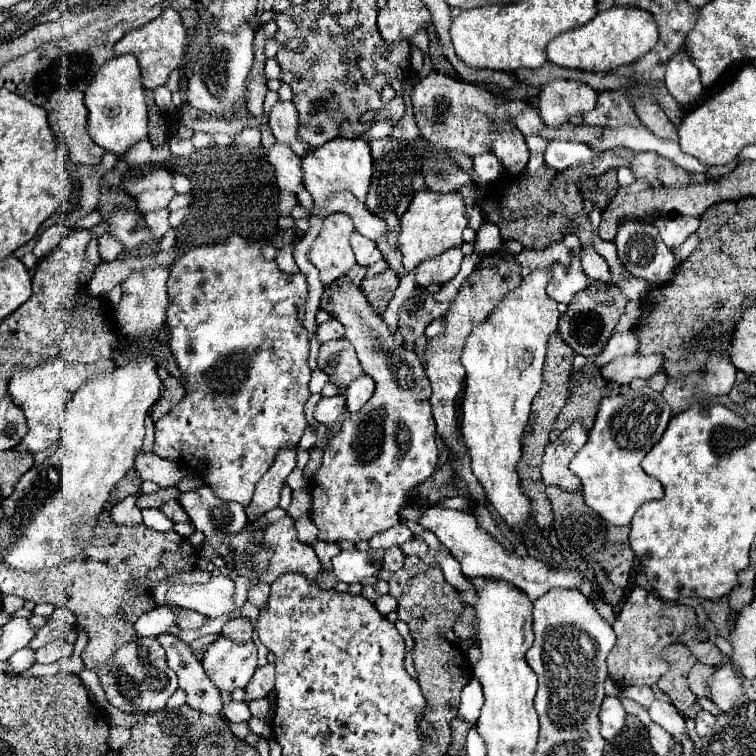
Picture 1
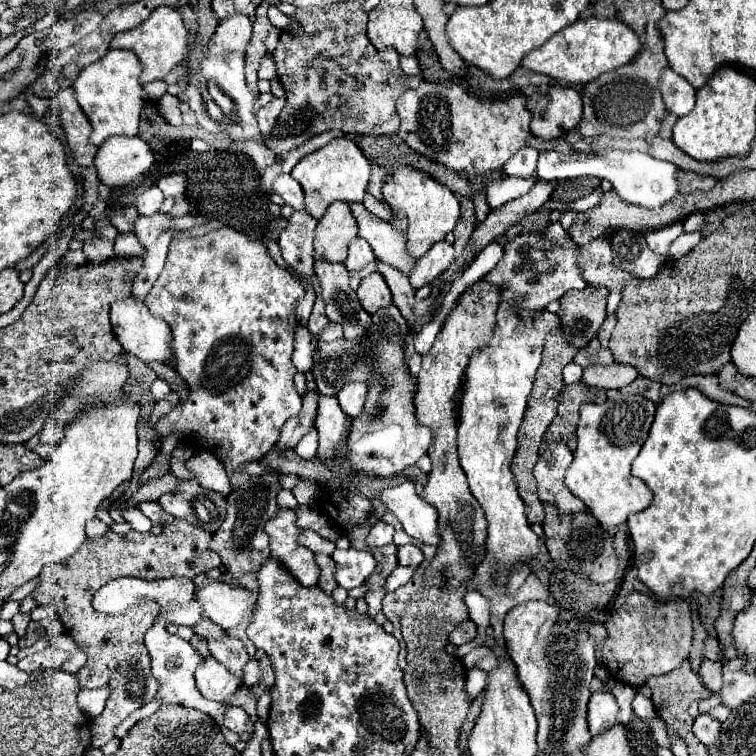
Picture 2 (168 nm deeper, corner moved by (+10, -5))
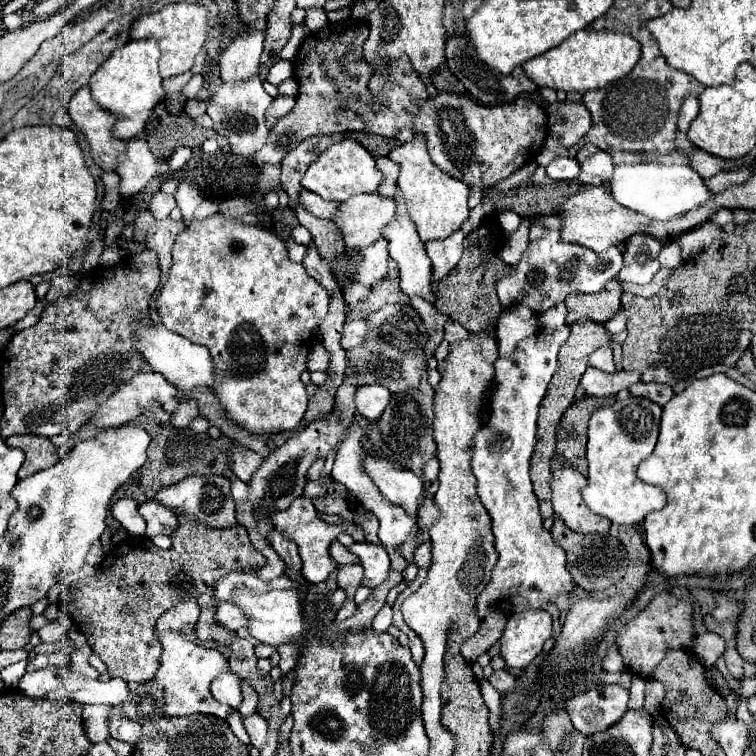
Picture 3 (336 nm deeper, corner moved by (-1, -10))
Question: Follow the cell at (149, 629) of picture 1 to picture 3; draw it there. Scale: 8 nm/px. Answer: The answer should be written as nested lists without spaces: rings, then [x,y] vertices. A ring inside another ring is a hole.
[[[220,603],[220,605],[216,605],[214,623],[226,627],[228,631],[238,631],[240,627],[246,625],[246,617],[240,607],[236,607],[232,603]]]

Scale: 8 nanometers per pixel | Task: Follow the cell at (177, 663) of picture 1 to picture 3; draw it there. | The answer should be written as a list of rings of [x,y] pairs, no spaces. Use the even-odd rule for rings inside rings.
[[[164,631],[164,635],[158,635],[158,639],[162,643],[162,655],[160,655],[160,669],[154,675],[154,685],[164,691],[164,715],[166,717],[184,717],[184,715],[192,715],[192,713],[208,713],[208,715],[222,717],[228,721],[232,733],[244,745],[250,745],[248,733],[242,725],[242,715],[236,709],[218,703],[210,693],[212,679],[220,671],[228,669],[228,661],[224,659],[224,655],[216,649],[208,649],[204,645],[192,643],[176,631]]]

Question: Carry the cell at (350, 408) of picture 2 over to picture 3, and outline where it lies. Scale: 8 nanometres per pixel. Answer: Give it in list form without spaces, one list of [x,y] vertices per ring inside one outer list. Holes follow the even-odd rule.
[[[378,383],[376,385],[364,385],[364,387],[358,387],[354,401],[356,401],[356,411],[364,419],[376,421],[390,401],[390,391]]]

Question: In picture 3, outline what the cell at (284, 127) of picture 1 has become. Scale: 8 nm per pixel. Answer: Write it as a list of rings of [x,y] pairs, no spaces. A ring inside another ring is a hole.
[[[278,95],[274,101],[272,101],[272,105],[268,107],[268,111],[266,111],[266,127],[270,129],[280,117],[284,117],[286,113],[290,113],[292,111],[292,107],[294,107],[294,97],[282,97],[282,95]]]

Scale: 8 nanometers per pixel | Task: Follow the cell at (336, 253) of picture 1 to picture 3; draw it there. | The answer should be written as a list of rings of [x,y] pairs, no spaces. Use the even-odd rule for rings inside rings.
[[[366,193],[344,201],[332,221],[340,229],[346,249],[362,249],[380,239],[380,231],[394,215],[396,201],[378,193]]]

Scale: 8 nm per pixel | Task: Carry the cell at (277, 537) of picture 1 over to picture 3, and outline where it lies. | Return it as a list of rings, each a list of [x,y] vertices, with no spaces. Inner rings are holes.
[[[300,497],[300,499],[294,499],[292,501],[292,507],[288,507],[286,511],[280,511],[280,513],[274,513],[272,515],[272,521],[274,521],[274,527],[290,541],[294,541],[298,545],[298,551],[300,551],[300,557],[302,557],[302,575],[306,581],[310,583],[322,583],[326,581],[326,577],[336,569],[336,563],[330,559],[328,555],[328,547],[330,543],[342,533],[342,525],[330,525],[330,523],[324,523],[312,501],[308,497]]]

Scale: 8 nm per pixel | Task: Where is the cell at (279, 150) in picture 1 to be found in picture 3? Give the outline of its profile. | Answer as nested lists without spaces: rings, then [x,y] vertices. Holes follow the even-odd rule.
[[[302,189],[298,193],[298,201],[308,213],[312,213],[320,219],[332,219],[332,215],[338,211],[338,205],[340,205],[340,203],[334,203],[334,201],[324,201],[322,197],[318,197],[316,193],[306,191],[306,189]]]

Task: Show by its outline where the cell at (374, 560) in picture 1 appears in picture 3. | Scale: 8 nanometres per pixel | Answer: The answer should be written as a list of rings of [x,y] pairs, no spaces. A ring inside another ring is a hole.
[[[354,543],[350,551],[360,559],[360,565],[364,567],[364,577],[362,577],[364,587],[374,589],[388,577],[390,559],[384,547],[372,543]]]

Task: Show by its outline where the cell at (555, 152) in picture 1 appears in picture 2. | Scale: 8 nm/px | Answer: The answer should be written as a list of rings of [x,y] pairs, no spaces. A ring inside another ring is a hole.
[[[547,150],[539,154],[537,176],[541,180],[565,180],[565,178],[579,178],[579,176],[595,176],[599,180],[607,180],[625,202],[645,206],[645,208],[659,208],[665,202],[673,200],[679,194],[679,176],[681,168],[653,158],[651,154],[643,152],[623,152],[623,150],[603,150],[599,154],[583,154],[583,152],[555,152]]]

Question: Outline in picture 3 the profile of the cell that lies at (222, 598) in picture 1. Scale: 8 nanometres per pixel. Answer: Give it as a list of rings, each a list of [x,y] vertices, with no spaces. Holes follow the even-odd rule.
[[[234,589],[230,603],[242,607],[246,619],[248,619],[248,633],[252,637],[256,637],[260,643],[268,643],[268,645],[282,645],[288,643],[290,637],[300,635],[302,633],[302,607],[298,601],[298,591],[290,589],[290,591],[266,591],[266,593],[252,593],[248,589]]]

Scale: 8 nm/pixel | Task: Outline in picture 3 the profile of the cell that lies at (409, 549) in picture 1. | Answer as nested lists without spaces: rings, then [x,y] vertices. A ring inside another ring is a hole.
[[[430,541],[422,543],[416,551],[414,551],[414,563],[418,569],[428,569],[432,563],[432,553],[430,553]]]

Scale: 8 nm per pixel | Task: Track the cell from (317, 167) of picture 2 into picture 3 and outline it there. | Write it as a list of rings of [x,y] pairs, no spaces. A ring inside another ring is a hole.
[[[344,139],[328,147],[302,177],[302,187],[320,195],[324,201],[346,201],[358,193],[376,193],[382,181],[382,173],[374,165],[374,157],[356,141]]]

